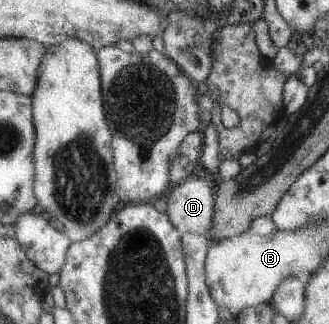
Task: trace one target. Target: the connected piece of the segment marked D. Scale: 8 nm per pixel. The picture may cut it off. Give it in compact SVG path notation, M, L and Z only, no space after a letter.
M198 174L187 181L174 185L168 194L167 214L181 233L206 235L215 220L217 193L206 179L198 179Z

